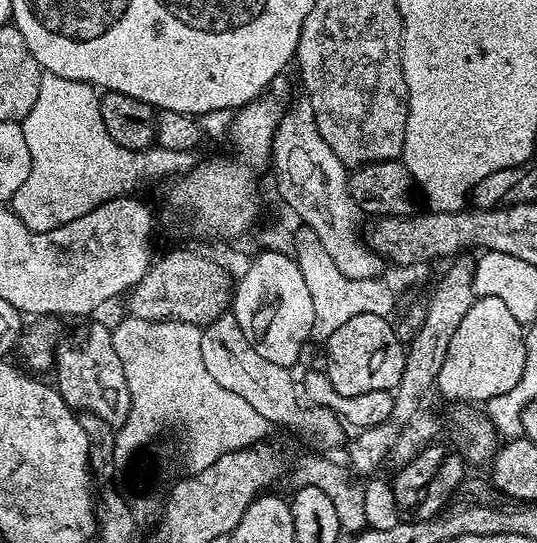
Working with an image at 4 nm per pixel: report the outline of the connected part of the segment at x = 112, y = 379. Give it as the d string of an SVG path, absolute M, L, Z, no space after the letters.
M92 323L84 331L80 343L61 342L54 356L54 386L68 406L106 421L109 425L123 424L128 417L132 394L122 373L122 361L114 353L111 330L100 323Z

